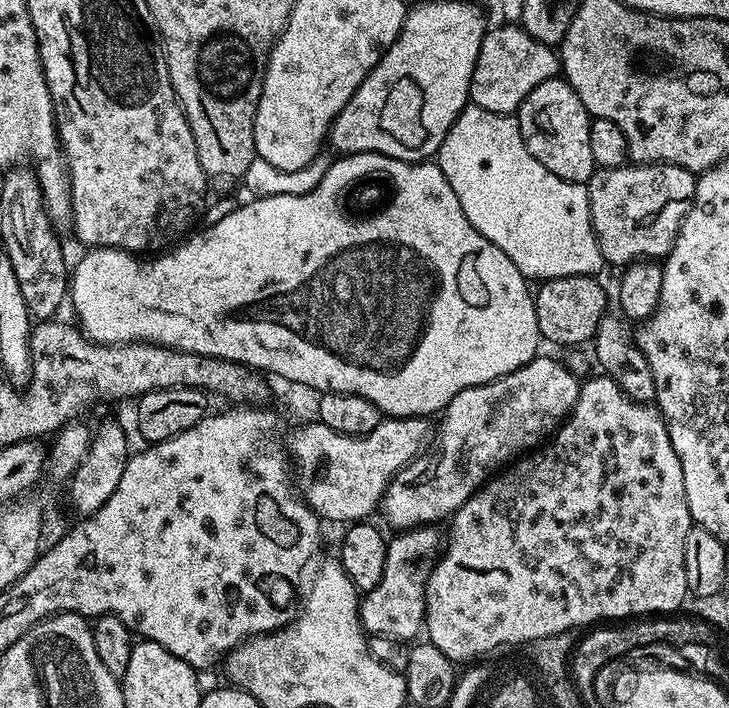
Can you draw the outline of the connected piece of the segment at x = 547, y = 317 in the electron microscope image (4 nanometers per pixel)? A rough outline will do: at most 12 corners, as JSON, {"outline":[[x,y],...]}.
{"outline":[[563,276],[535,289],[538,330],[584,346],[609,311],[596,276]]}

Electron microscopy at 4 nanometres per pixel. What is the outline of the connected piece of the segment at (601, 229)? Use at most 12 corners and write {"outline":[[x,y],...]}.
{"outline":[[673,164],[588,180],[605,265],[667,257],[696,199]]}

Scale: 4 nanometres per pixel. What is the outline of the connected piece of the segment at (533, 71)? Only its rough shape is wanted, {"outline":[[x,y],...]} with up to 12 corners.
{"outline":[[512,22],[489,27],[468,91],[515,113],[561,75],[550,44]]}

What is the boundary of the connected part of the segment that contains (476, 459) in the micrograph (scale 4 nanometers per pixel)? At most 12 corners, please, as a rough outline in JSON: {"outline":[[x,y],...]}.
{"outline":[[536,355],[450,401],[384,491],[396,530],[447,521],[568,419],[581,377]]}

